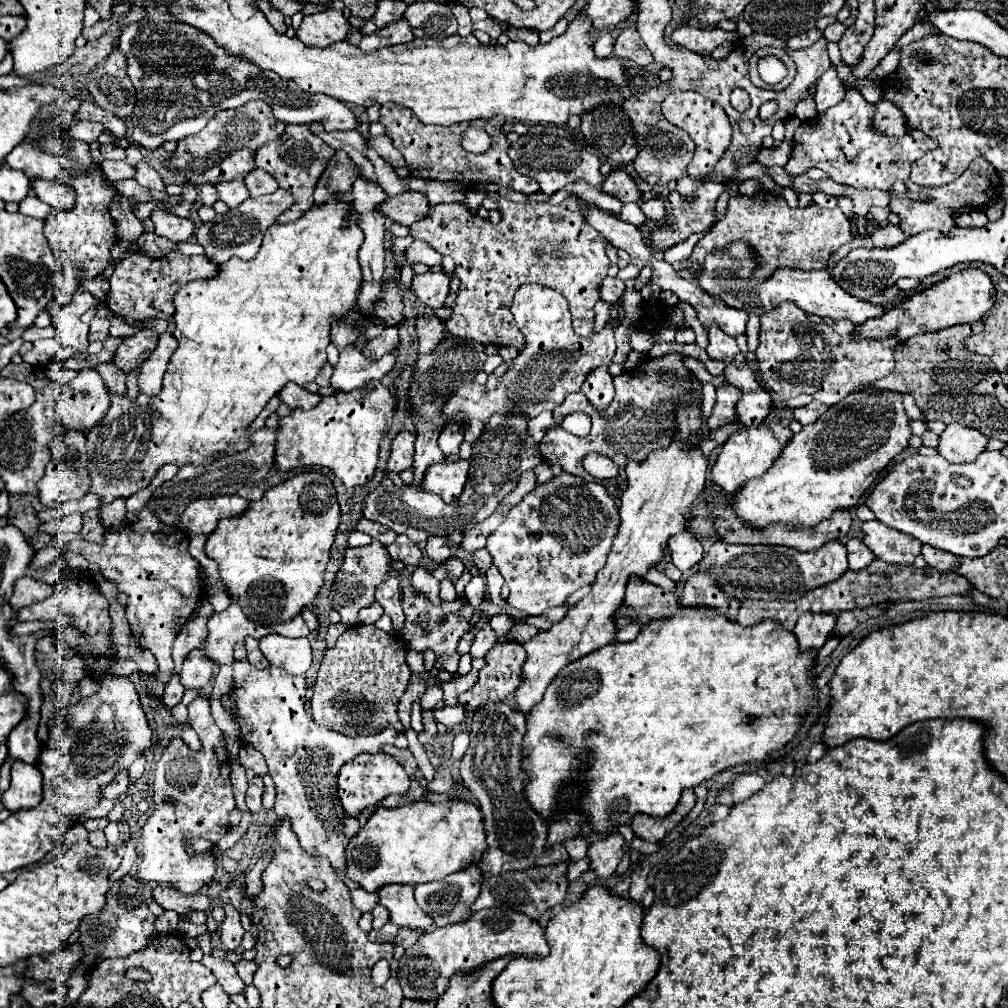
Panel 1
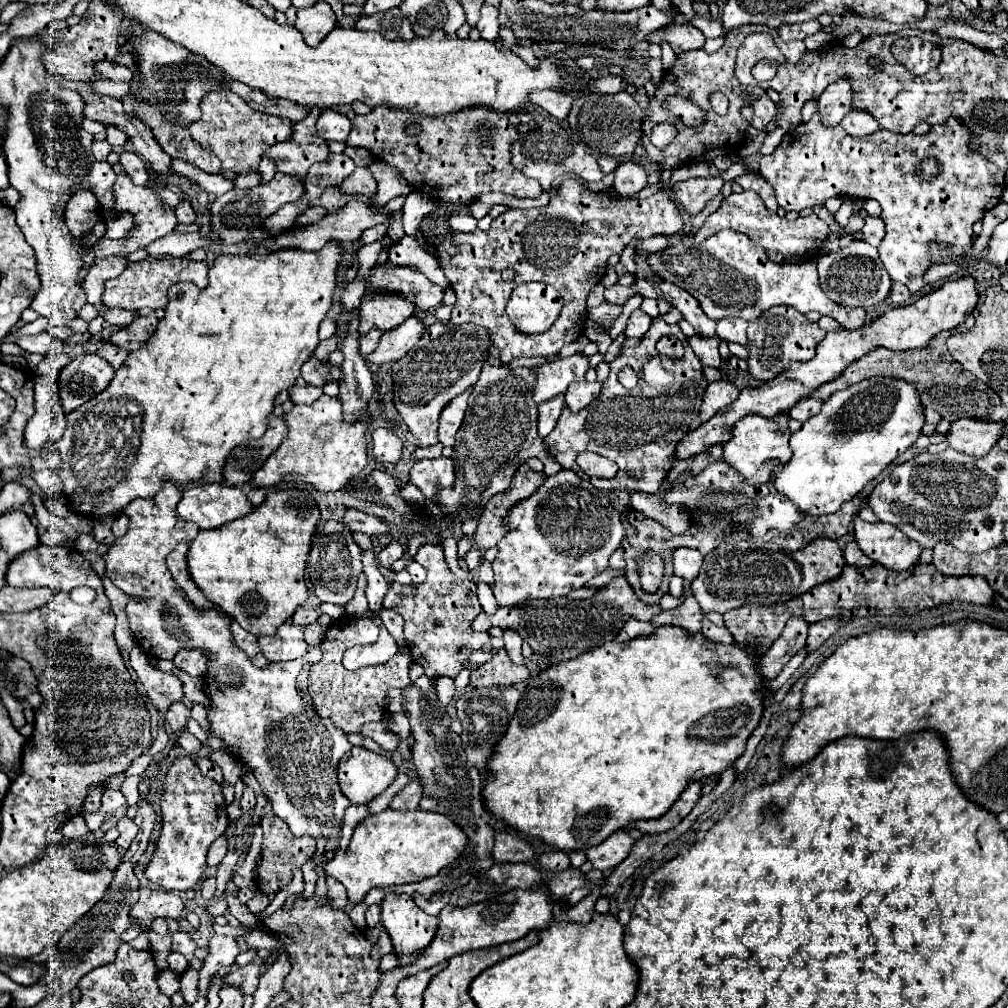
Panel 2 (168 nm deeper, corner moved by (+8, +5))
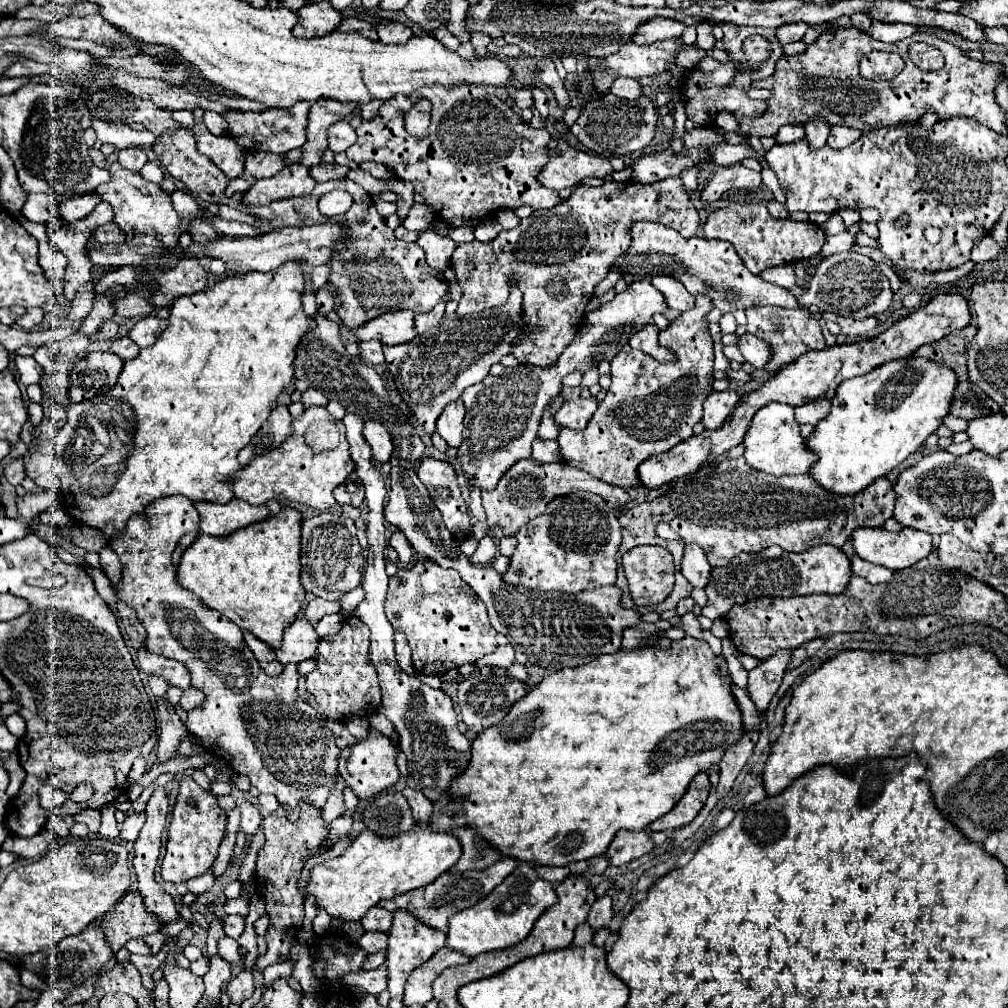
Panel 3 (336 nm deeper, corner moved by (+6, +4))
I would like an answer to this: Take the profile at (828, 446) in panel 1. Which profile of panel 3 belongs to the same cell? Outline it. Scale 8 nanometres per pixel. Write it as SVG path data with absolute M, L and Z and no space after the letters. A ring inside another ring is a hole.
M918 356L892 360L858 380L846 380L832 398L830 414L806 440L820 458L810 468L810 476L836 494L864 490L920 450L926 438L942 426L944 416L950 414L956 386L958 376L948 364Z

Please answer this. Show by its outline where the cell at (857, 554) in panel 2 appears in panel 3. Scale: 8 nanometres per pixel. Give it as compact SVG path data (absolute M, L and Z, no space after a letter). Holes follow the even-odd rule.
M856 554L852 556L852 572L864 580L868 580L870 584L880 584L880 582L890 582L892 574L890 570L882 568L882 566L876 566L876 564L870 564L862 558L858 558Z

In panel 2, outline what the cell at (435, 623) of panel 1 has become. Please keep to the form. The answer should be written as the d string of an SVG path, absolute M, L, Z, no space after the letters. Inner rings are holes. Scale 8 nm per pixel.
M424 545L416 553L416 561L428 571L424 583L418 585L390 584L382 605L397 611L404 617L404 637L406 645L416 663L420 663L428 677L448 675L456 677L462 669L468 653L480 649L488 643L486 633L472 633L470 625L482 611L476 597L476 583L458 581L444 561L444 549L436 545Z

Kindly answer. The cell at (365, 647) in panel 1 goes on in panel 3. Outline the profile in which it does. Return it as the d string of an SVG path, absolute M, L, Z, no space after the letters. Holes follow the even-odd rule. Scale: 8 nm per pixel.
M356 616L346 618L342 630L320 642L316 656L316 670L306 676L306 688L320 704L322 712L332 718L346 722L354 716L370 716L380 706L380 684L376 668L370 664L370 630Z

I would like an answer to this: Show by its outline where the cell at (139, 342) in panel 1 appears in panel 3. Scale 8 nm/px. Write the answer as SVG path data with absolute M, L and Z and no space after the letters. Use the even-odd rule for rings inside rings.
M146 316L142 318L140 322L136 322L136 326L130 330L130 338L140 346L140 348L146 348L146 346L152 346L158 336L168 328L168 320L162 320L158 316Z

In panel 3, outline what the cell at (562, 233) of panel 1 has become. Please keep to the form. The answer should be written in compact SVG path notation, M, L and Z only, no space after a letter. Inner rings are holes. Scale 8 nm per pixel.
M670 178L670 180L658 180L654 184L638 184L638 182L606 182L600 188L590 186L578 186L576 192L566 198L560 206L554 206L552 210L536 210L528 218L520 222L514 230L502 230L492 242L468 242L458 244L452 254L452 268L456 272L458 284L464 290L462 300L458 302L458 316L482 312L486 308L494 308L506 302L508 298L508 278L512 276L518 284L518 288L524 294L524 340L516 342L512 348L512 354L520 362L528 362L534 366L550 366L554 360L562 354L562 350L570 344L574 334L578 332L580 320L584 318L586 304L592 298L594 286L606 278L610 272L610 266L616 262L616 258L630 246L630 226L638 220L650 220L658 222L666 228L672 228L680 232L684 238L692 238L698 232L700 226L700 214L694 208L692 200L688 198L682 180Z

